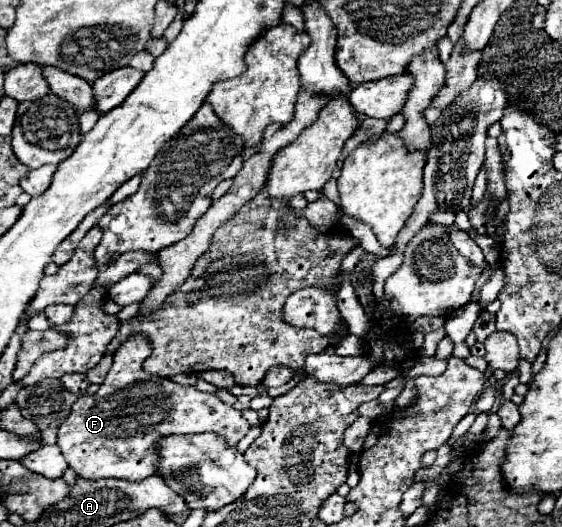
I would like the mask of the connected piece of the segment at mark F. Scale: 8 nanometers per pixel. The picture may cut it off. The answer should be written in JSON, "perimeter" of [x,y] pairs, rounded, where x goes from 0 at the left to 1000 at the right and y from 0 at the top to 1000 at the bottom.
{"perimeter":[[[253,636],[231,639],[203,674],[203,693],[196,696],[185,727],[167,750],[146,750],[132,769],[117,799],[103,810],[103,848],[110,852],[121,886],[135,894],[142,909],[224,909],[224,913],[253,913],[274,898],[281,898],[281,833],[310,825],[310,822],[384,822],[402,833],[402,841],[420,844],[441,818],[445,806],[427,780],[413,769],[395,765],[377,746],[359,746],[338,731],[317,731],[306,719],[274,715],[253,704],[256,681],[267,674],[267,651]]]}

